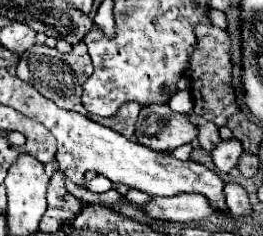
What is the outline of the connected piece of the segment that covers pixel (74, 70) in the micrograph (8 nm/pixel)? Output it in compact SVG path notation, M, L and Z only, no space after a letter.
M77 43L69 55L63 55L57 49L49 49L47 45L35 45L31 47L31 51L25 51L23 55L19 55L19 63L17 63L19 79L35 87L39 93L43 93L61 109L77 111L81 115L89 115L81 105L81 91L83 91L83 83L91 77L91 71L93 71L93 65L85 43Z

